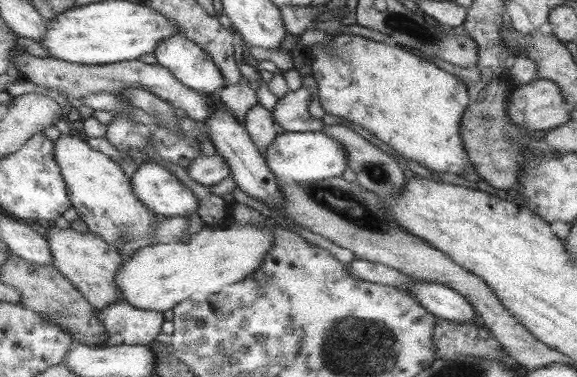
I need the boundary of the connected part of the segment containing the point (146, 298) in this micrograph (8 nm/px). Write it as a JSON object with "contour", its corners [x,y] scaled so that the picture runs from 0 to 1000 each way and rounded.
{"contour":[[[399,584],[386,602],[354,597],[328,623],[324,645],[265,647],[236,660],[225,684],[215,687],[198,745],[205,793],[246,822],[291,825],[333,772],[374,777],[388,756],[425,743],[452,708],[471,650],[473,621],[440,597],[411,597]]]}

